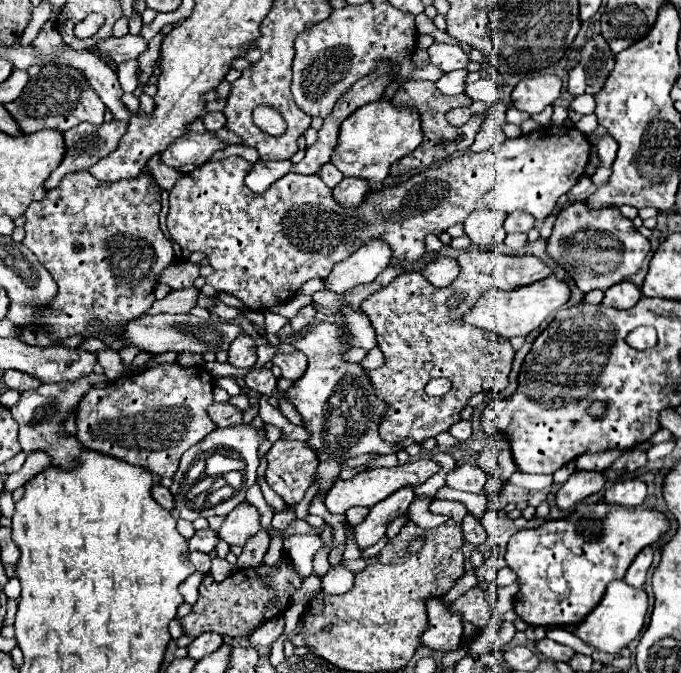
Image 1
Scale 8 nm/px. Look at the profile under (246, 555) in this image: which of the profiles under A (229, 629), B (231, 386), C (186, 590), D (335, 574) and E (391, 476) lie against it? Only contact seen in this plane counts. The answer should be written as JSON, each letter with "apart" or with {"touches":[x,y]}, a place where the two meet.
{"A":{"touches":[249,567]},"B":"apart","C":"apart","D":"apart","E":"apart"}

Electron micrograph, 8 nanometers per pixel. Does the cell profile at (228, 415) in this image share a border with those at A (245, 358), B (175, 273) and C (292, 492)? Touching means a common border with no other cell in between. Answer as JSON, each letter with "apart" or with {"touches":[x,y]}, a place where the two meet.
{"A":"apart","B":"apart","C":"apart"}

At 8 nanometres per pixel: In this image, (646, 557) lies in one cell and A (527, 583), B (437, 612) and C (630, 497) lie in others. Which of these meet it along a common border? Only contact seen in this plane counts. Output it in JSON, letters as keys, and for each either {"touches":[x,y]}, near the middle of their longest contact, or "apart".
{"A":{"touches":[634,558]},"B":"apart","C":"apart"}

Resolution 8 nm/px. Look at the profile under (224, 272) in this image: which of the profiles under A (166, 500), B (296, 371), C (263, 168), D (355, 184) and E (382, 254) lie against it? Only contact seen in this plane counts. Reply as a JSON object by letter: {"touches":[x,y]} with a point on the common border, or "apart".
{"A":"apart","B":"apart","C":{"touches":[266,189]},"D":{"touches":[345,204]},"E":{"touches":[358,249]}}

